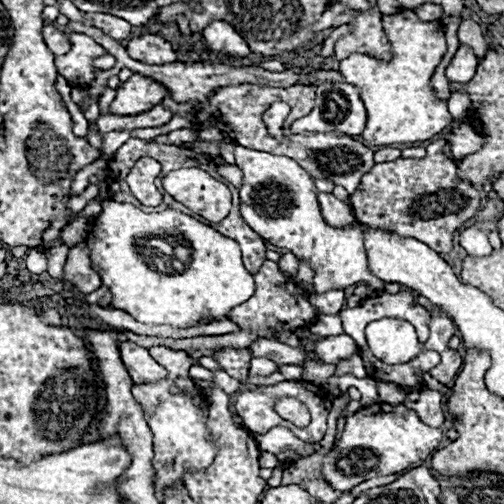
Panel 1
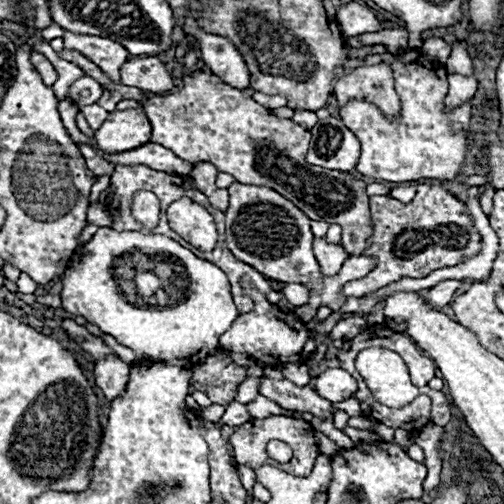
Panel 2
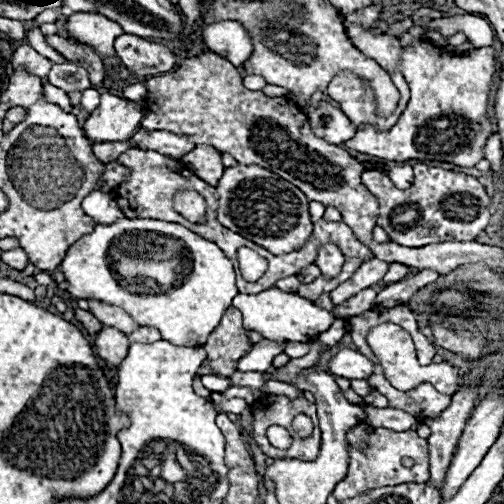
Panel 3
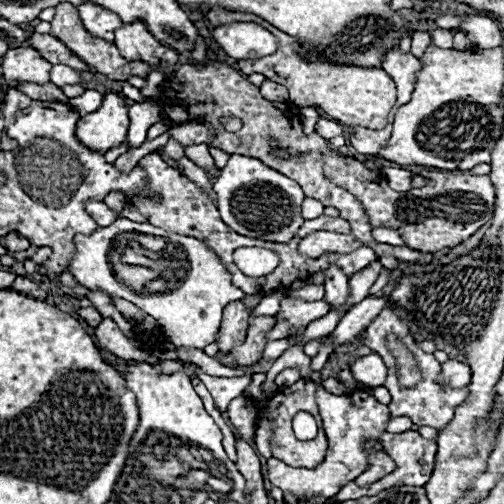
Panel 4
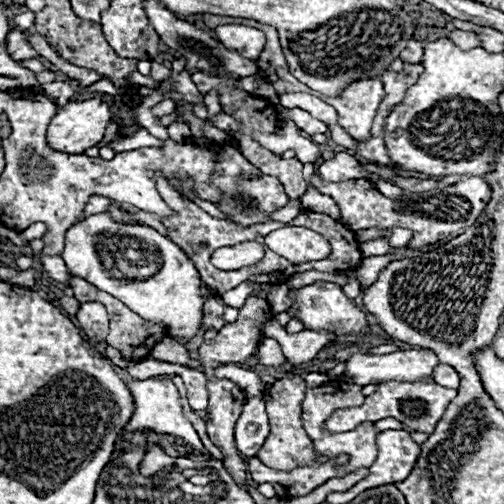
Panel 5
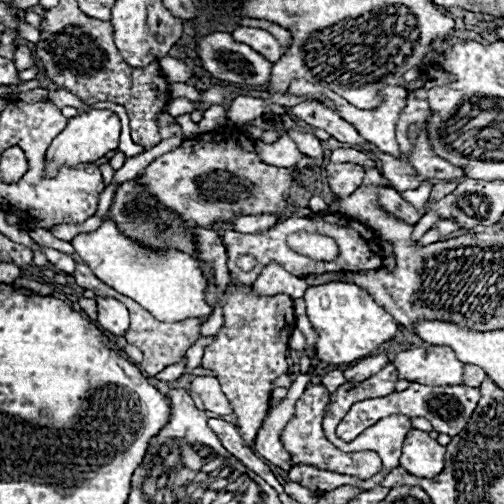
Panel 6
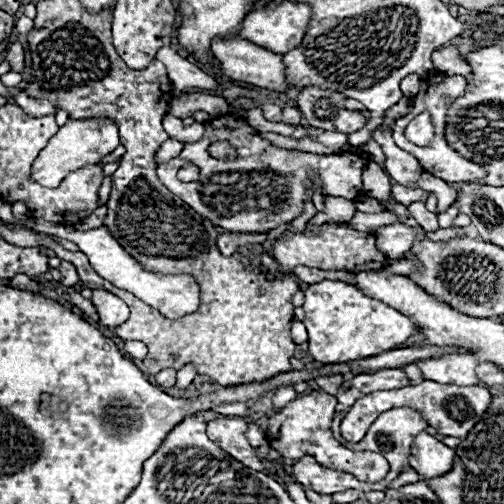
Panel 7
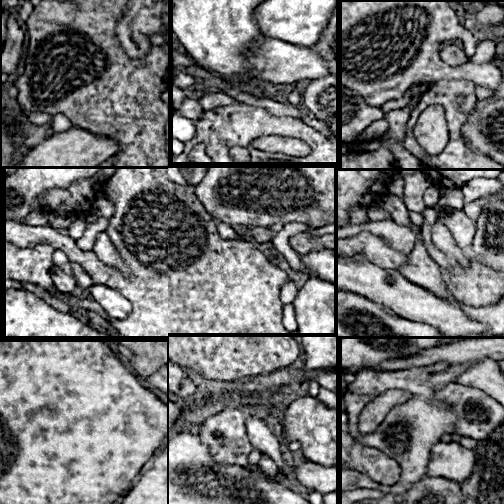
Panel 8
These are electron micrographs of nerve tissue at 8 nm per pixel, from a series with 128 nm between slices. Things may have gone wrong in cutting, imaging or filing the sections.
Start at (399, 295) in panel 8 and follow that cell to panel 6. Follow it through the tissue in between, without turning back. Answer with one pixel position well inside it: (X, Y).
(500, 353)

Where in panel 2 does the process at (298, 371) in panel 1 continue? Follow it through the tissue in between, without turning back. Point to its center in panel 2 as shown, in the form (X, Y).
(261, 407)

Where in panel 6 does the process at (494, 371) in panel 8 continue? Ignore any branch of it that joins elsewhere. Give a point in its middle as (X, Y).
(429, 366)

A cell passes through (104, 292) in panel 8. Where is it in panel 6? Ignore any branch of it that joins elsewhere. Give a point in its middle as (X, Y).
(113, 316)

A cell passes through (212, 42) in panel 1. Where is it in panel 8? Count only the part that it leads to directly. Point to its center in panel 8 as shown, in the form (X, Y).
(300, 9)

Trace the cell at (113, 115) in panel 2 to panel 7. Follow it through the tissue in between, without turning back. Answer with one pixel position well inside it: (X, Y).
(80, 143)

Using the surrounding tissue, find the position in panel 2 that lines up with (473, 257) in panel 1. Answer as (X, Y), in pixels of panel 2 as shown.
(462, 296)

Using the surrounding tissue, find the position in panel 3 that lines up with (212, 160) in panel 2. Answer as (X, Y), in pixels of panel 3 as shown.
(209, 142)

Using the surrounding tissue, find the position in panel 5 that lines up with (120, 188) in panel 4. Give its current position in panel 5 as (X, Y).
(104, 182)

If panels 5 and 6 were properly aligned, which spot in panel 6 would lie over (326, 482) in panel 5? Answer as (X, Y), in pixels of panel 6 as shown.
(349, 483)

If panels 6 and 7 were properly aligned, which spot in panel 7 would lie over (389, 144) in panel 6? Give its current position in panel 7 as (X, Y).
(389, 144)

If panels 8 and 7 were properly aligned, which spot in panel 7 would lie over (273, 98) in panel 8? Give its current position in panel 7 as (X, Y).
(269, 105)

